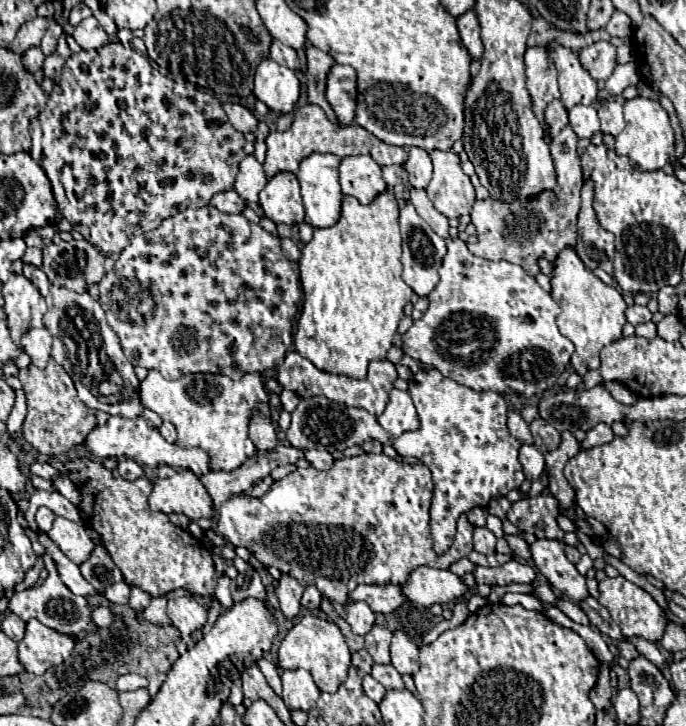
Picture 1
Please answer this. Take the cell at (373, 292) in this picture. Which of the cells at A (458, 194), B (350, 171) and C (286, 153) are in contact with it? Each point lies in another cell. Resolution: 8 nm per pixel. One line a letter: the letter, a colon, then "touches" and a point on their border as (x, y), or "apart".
A: apart
B: touches (360, 201)
C: apart

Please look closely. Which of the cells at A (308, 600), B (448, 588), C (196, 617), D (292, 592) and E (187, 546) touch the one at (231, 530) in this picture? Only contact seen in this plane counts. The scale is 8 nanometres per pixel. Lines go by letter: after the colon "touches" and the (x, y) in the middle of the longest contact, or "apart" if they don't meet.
A: touches (317, 588)
B: touches (423, 565)
C: apart
D: touches (294, 577)
E: apart

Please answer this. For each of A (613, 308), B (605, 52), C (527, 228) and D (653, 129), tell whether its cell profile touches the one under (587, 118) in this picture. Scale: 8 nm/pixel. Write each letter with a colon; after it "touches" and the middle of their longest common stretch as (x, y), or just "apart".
A: apart
B: apart
C: touches (573, 131)
D: apart

